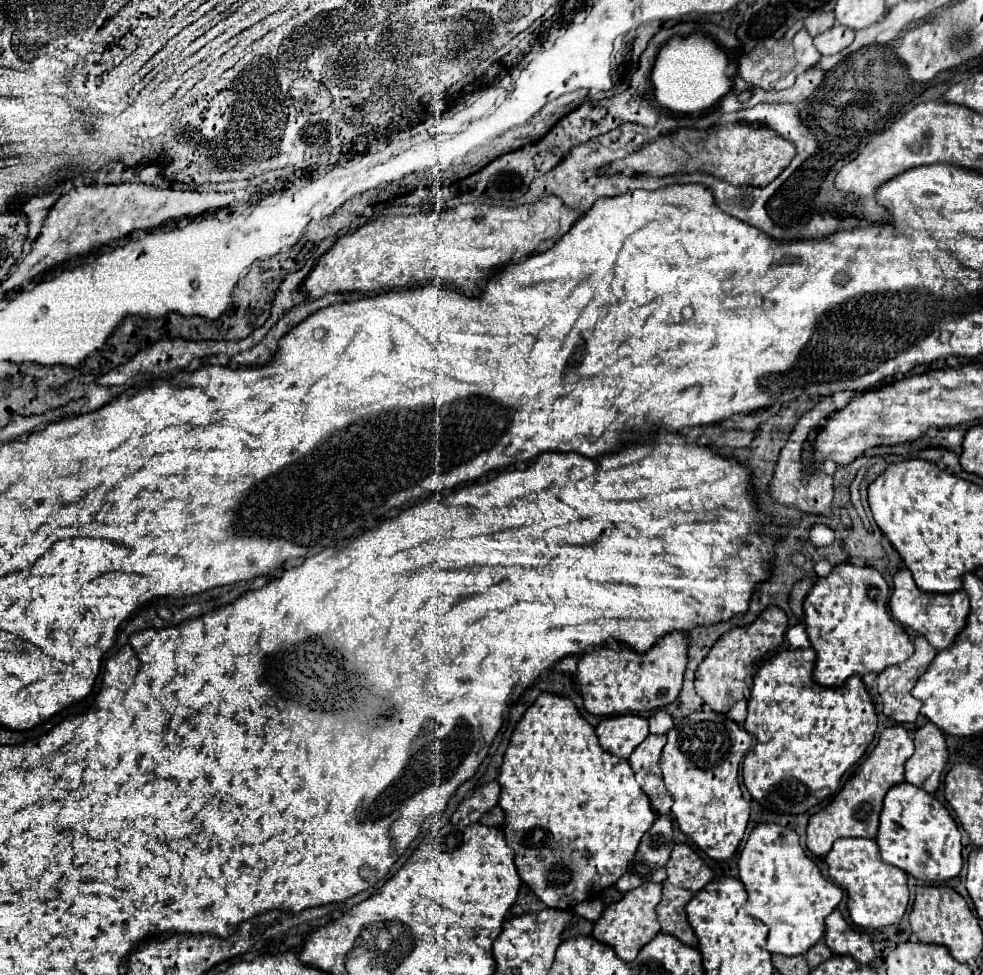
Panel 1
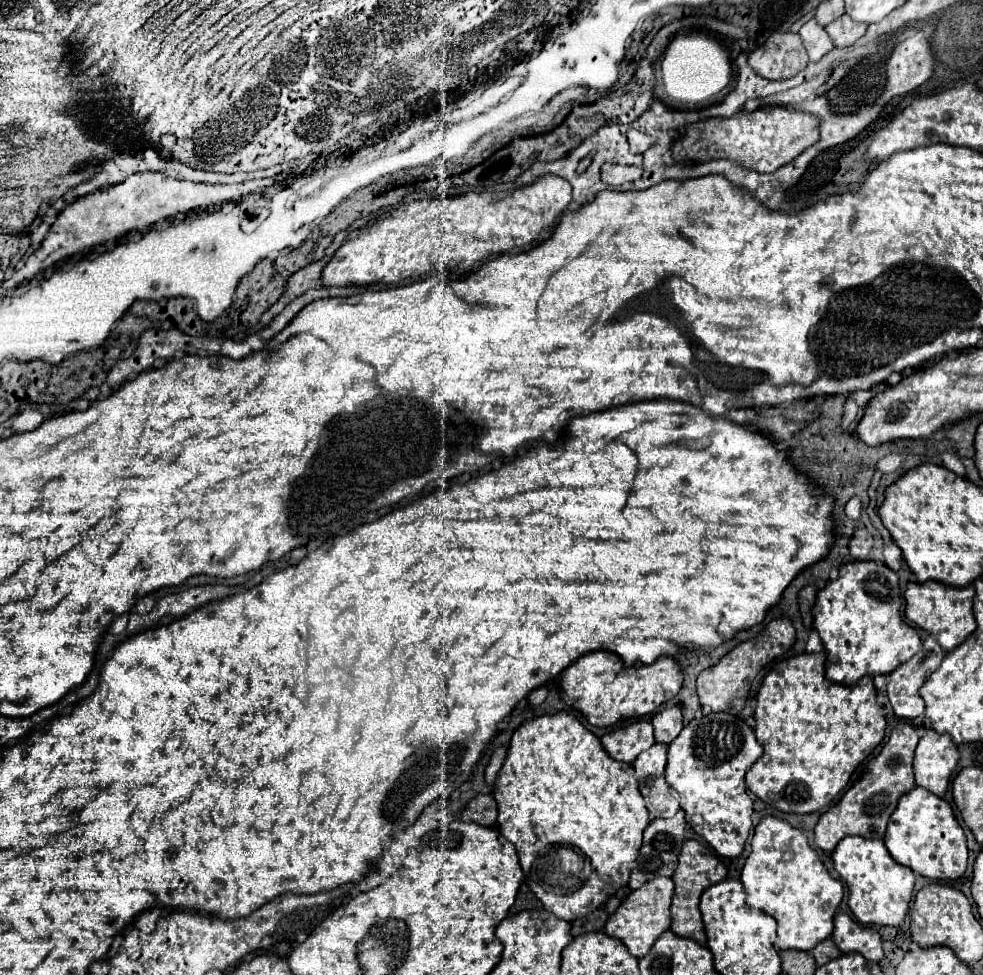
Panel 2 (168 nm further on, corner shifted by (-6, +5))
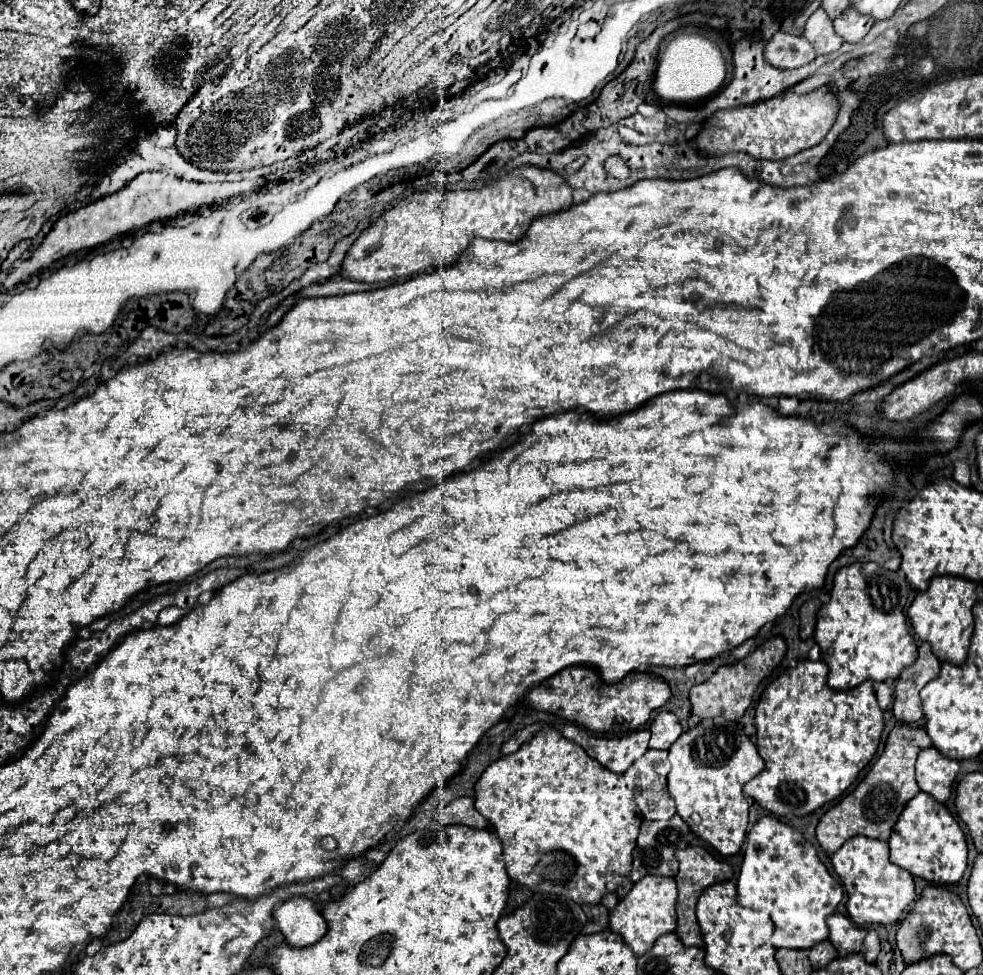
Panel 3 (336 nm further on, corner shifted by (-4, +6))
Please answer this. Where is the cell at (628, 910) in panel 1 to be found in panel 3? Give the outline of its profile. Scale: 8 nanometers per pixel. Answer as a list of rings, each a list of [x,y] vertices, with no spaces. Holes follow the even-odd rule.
[[[646,875],[638,881],[632,891],[610,911],[610,929],[618,933],[636,955],[644,955],[660,935],[672,933],[676,929],[676,881],[674,877]]]

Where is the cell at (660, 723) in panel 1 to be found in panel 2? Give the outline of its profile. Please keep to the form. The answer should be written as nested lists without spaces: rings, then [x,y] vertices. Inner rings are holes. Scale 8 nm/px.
[[[670,706],[652,716],[654,738],[656,742],[670,744],[682,730],[682,712],[680,706]]]

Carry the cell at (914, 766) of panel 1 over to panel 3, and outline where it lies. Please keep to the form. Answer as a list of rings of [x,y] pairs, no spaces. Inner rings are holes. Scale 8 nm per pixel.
[[[928,747],[922,751],[922,755],[918,755],[916,761],[918,787],[936,801],[944,803],[952,795],[952,783],[958,775],[958,769],[958,761],[946,761],[938,749]]]

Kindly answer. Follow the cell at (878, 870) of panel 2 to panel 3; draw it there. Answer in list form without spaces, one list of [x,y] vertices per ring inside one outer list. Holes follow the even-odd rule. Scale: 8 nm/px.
[[[864,835],[848,839],[832,857],[834,871],[838,873],[844,891],[848,895],[846,909],[850,913],[850,919],[856,925],[892,925],[898,923],[904,915],[904,911],[912,905],[916,899],[914,893],[914,879],[912,875],[890,863],[888,859],[888,843],[870,839]]]

